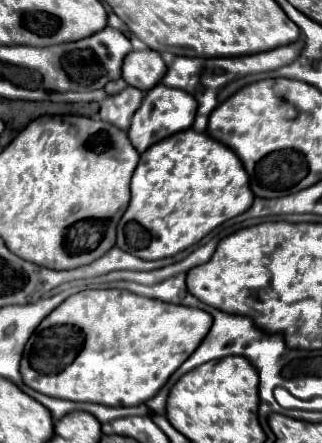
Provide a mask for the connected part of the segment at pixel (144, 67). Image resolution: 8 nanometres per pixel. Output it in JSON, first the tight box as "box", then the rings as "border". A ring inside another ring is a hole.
{"box":[123,50,167,92],"border":[[[133,50],[127,54],[125,62],[123,62],[123,78],[129,86],[141,88],[143,92],[147,92],[149,88],[157,86],[161,82],[161,78],[165,76],[167,66],[161,58],[159,52],[155,50]]]}

